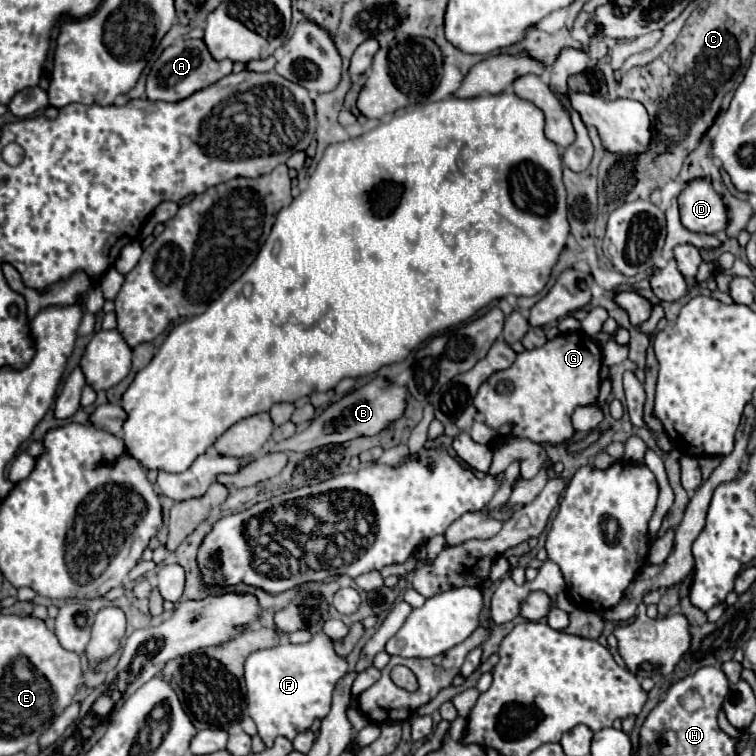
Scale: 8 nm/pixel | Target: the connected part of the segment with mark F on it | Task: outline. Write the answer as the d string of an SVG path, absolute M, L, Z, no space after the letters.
M317 633L309 643L295 645L285 641L277 647L251 653L245 661L247 713L255 721L265 747L271 747L279 735L295 739L315 719L323 719L329 713L333 689L345 673L345 659L333 651L333 643L323 633Z

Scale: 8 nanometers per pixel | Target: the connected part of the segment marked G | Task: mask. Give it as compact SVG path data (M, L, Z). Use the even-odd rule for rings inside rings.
M583 331L561 333L539 349L519 353L509 369L493 373L479 387L473 405L491 429L499 429L509 423L511 437L525 437L535 443L557 447L571 441L575 435L571 423L573 409L577 409L577 405L597 401L601 365L603 349L597 341Z

